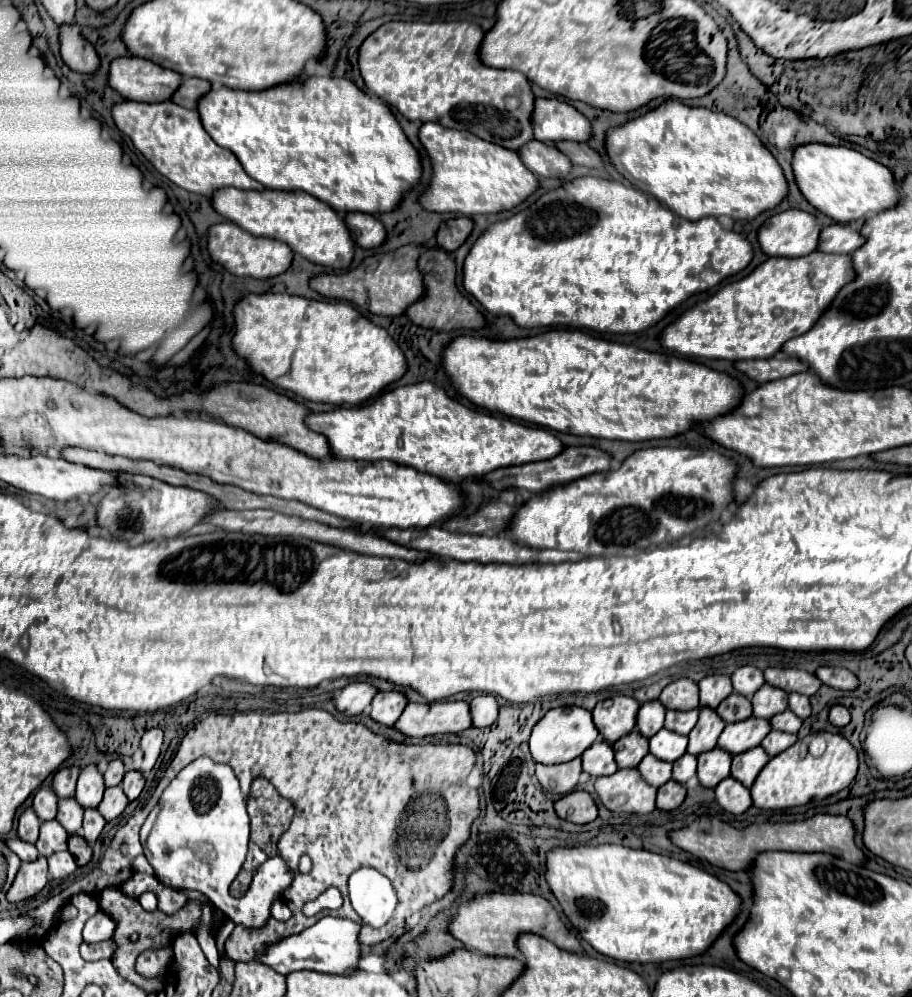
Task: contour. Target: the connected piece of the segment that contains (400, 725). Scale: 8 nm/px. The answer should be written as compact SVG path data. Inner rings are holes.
M465 701L409 703L395 723L395 729L407 737L459 733L469 727L471 715Z

